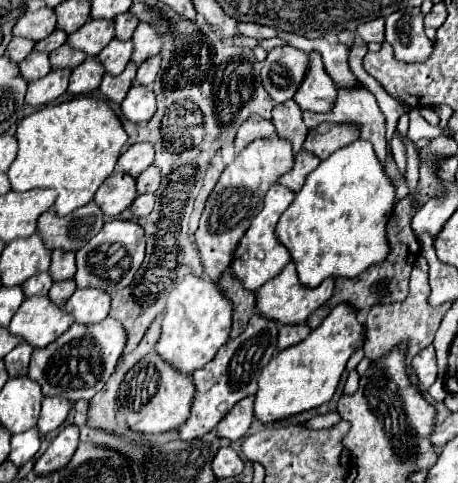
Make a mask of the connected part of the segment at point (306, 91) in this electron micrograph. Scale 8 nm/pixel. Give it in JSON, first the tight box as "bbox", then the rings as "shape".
{"bbox":[295,54,337,112],"shape":[[[309,54],[309,62],[313,62],[313,66],[309,66],[309,74],[301,84],[301,90],[297,90],[295,102],[301,106],[301,110],[331,112],[335,106],[337,90],[329,82],[325,70],[321,70],[321,60],[315,54]]]}

